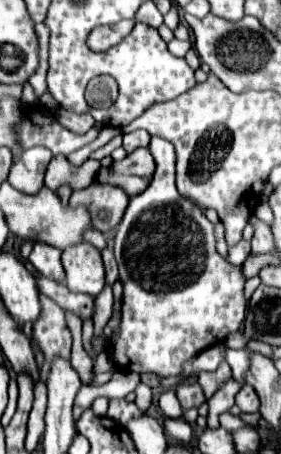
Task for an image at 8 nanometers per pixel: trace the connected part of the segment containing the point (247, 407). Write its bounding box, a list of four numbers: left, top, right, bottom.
[236,385,260,413]

